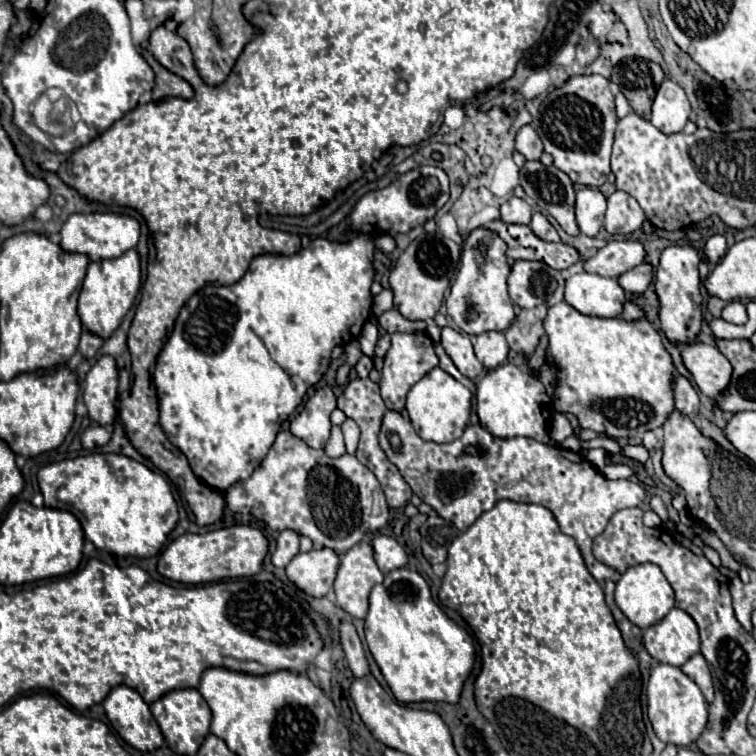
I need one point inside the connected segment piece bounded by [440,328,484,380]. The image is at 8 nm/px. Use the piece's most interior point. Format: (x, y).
(457, 345)

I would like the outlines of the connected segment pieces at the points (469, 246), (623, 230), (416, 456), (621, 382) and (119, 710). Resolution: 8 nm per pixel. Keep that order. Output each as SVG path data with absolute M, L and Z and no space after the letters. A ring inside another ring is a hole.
M476 228L466 238L466 248L462 252L462 266L452 284L452 292L446 300L448 314L460 330L466 334L482 334L488 330L506 330L514 320L514 306L508 296L506 278L510 272L510 262L504 256L504 242L494 232Z
M616 190L608 198L608 210L606 210L606 216L604 216L604 228L610 234L628 236L634 230L640 230L644 220L646 220L644 210L638 206L638 202L630 194L626 194L622 190Z
M392 410L384 414L380 446L388 460L398 466L412 492L432 506L444 520L452 522L460 532L468 530L474 520L482 512L490 510L498 500L506 498L514 502L540 504L556 516L560 530L576 540L590 574L598 582L618 582L620 572L596 560L592 554L592 542L604 532L612 514L624 508L638 507L644 502L646 492L640 484L630 480L608 480L596 466L588 464L582 454L562 446L548 446L532 438L498 438L480 424L466 426L464 434L448 444L426 442L416 434L408 418ZM390 434L398 434L402 444L400 450L392 448ZM468 446L476 446L478 452L470 454Z
M560 302L548 308L544 328L550 338L548 352L560 366L554 406L558 412L572 412L582 428L606 432L612 438L636 438L660 428L674 412L676 368L660 334L646 318L632 322L594 318ZM614 402L618 402L618 418L608 418Z
M116 686L102 704L112 728L126 744L146 752L154 752L162 746L164 736L150 714L148 704L136 690Z

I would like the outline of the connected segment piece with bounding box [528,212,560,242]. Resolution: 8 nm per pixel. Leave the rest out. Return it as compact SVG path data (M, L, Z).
M534 212L532 214L532 222L528 224L532 228L532 232L536 232L536 236L540 236L542 240L548 240L548 242L560 242L560 236L556 232L556 228L548 222L548 218L540 212Z

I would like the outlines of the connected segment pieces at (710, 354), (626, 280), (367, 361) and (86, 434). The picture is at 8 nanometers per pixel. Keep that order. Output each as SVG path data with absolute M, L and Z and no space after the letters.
M686 342L682 344L680 354L702 394L716 398L720 392L724 392L732 374L732 366L716 346L704 342Z
M640 264L624 274L620 274L618 278L618 284L626 290L626 292L632 292L632 294L644 294L648 284L652 282L652 266L650 264Z
M362 354L362 356L358 358L358 362L356 362L356 372L358 372L358 376L360 376L360 378L368 378L368 374L370 374L372 368L374 368L372 358L366 356L366 354Z
M92 424L82 432L82 446L88 450L102 448L108 444L108 440L110 440L110 432L100 424Z

